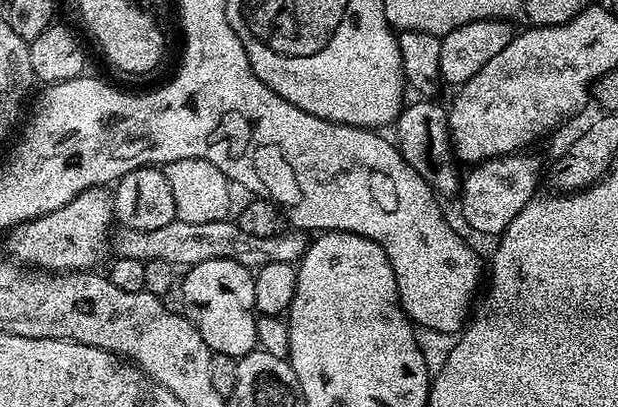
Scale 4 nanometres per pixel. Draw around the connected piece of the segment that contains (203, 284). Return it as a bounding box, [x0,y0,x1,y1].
[180,259,258,361]

